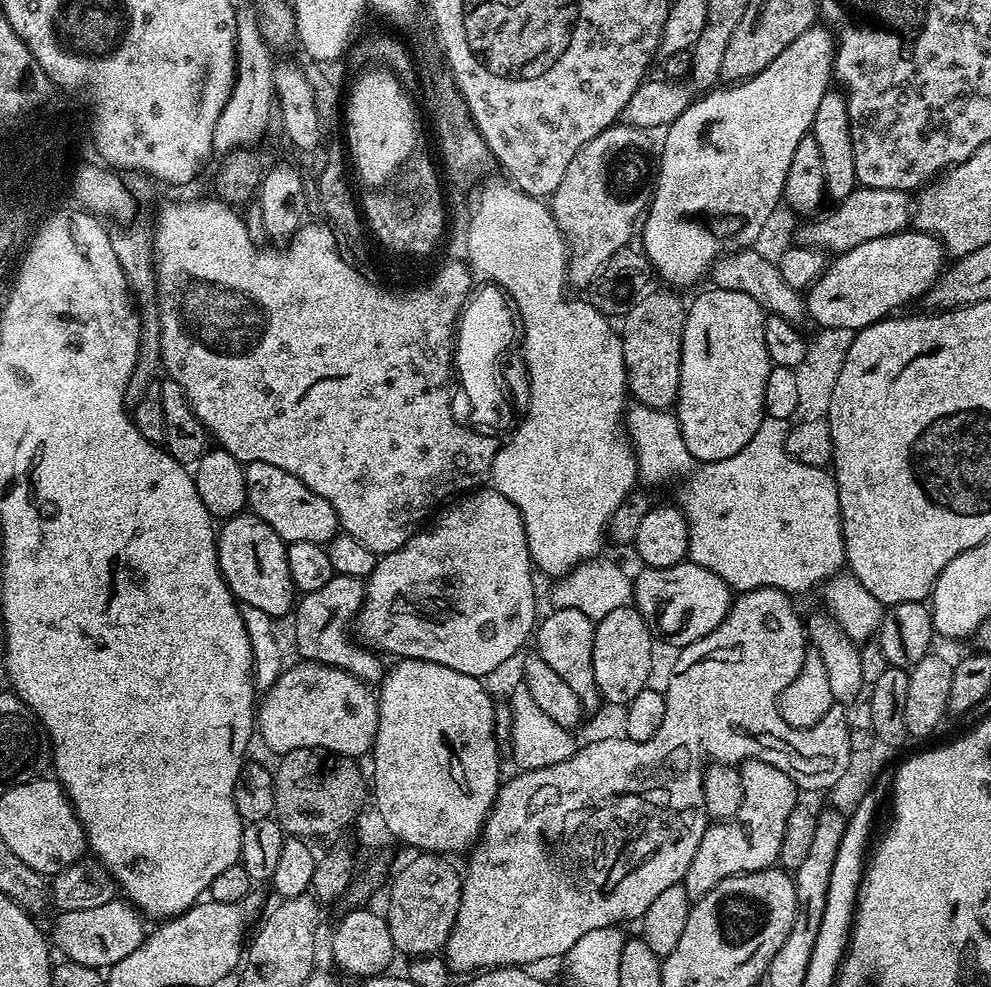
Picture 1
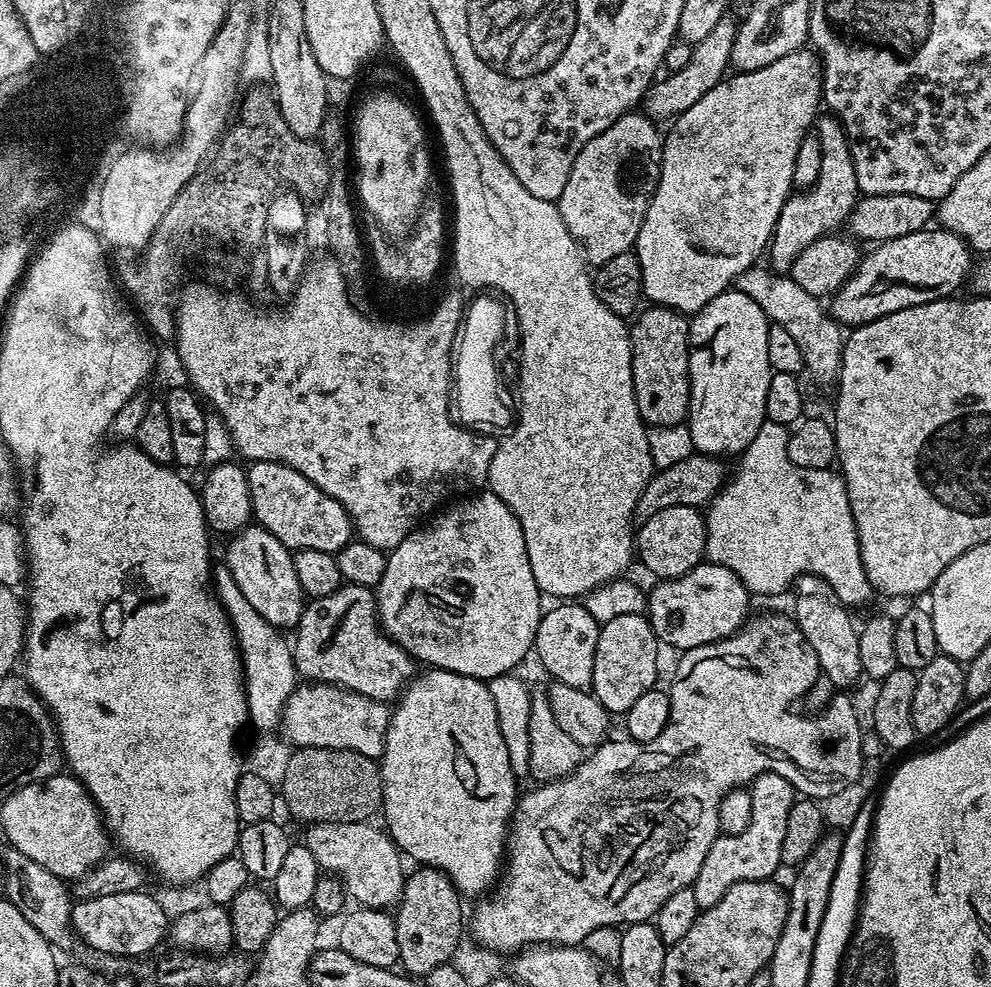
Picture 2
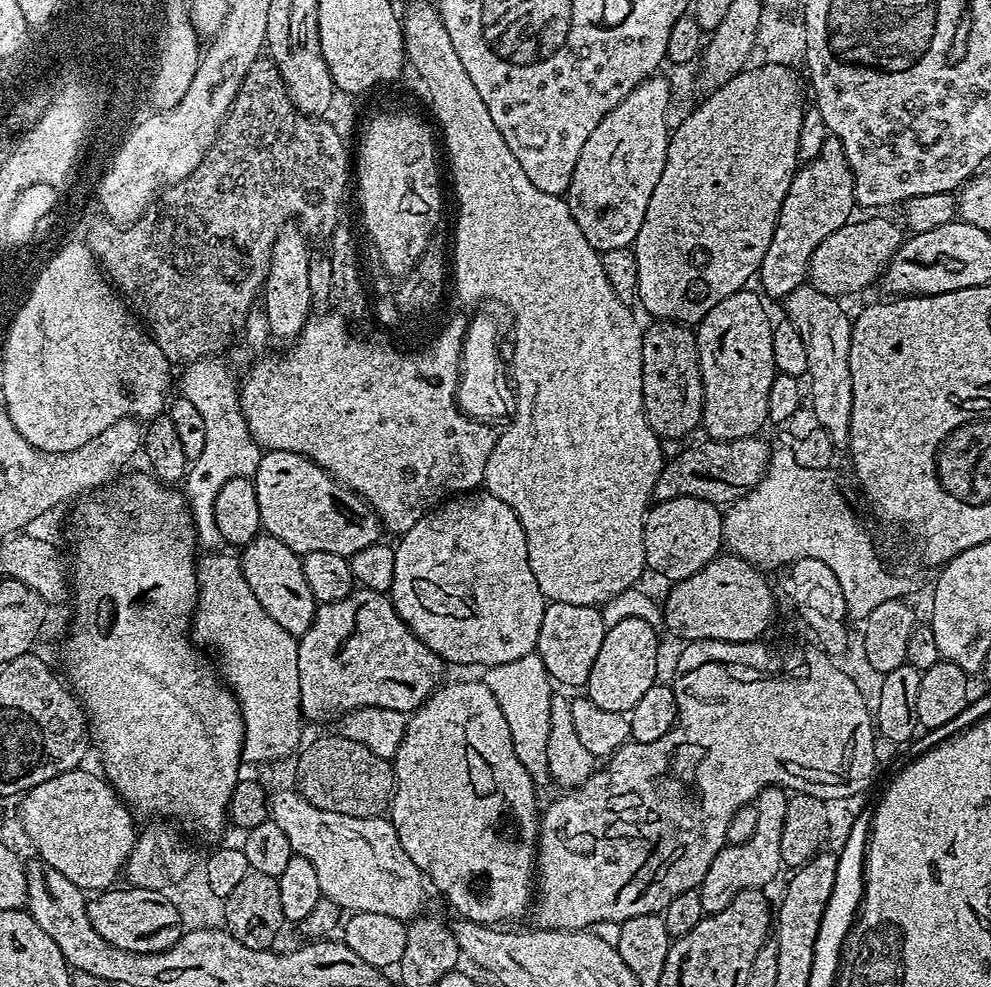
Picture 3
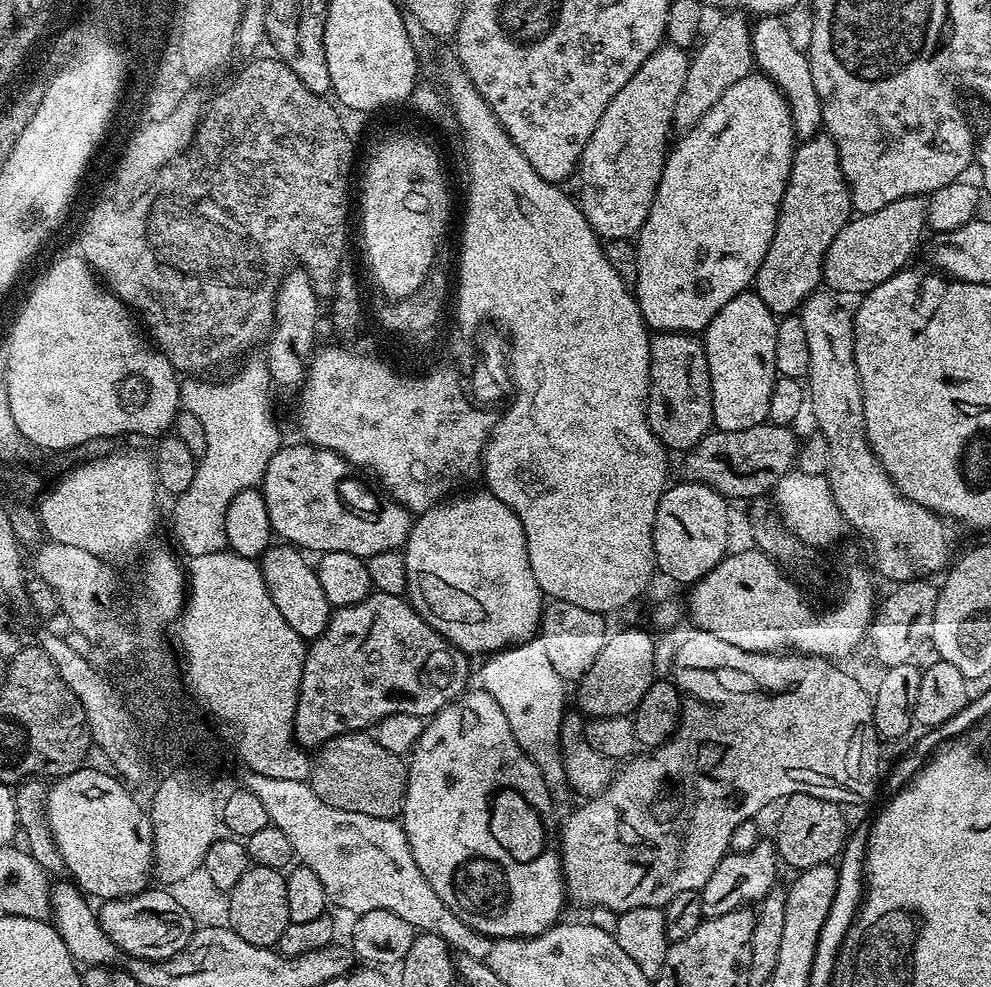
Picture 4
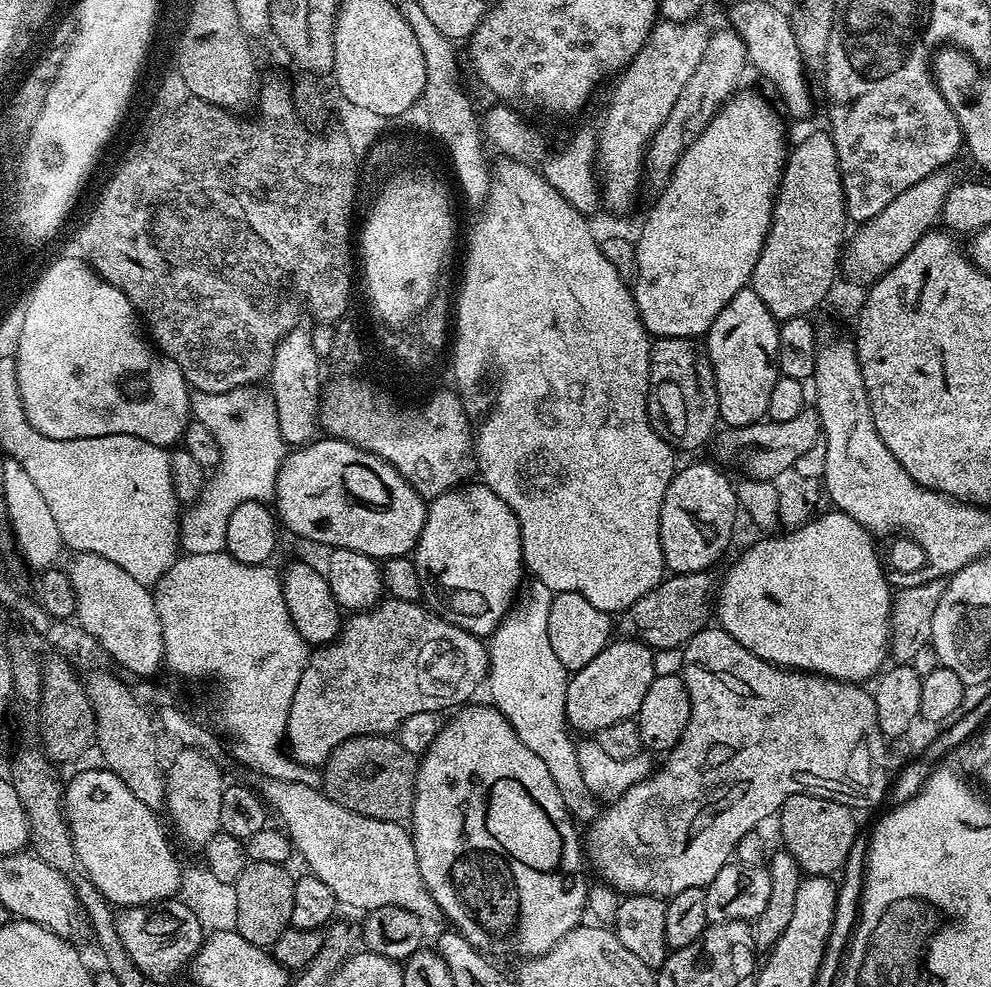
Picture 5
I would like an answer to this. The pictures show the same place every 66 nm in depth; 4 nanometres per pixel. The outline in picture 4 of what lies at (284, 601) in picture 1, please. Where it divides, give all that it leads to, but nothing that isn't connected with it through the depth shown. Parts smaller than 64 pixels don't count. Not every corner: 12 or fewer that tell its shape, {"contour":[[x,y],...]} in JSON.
{"contour":[[276,542],[258,563],[282,618],[302,639],[334,609],[301,549]]}

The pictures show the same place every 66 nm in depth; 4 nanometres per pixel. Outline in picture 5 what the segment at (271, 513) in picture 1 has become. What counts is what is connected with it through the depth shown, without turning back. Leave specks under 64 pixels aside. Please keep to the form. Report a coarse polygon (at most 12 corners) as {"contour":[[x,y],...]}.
{"contour":[[317,438],[277,472],[283,527],[383,562],[428,504],[390,462]]}

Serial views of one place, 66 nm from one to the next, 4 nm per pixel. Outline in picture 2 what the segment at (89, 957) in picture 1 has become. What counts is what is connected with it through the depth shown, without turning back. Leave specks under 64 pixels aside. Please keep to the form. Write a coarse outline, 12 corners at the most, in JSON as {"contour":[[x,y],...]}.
{"contour":[[148,890],[76,900],[93,952],[144,956],[170,932]]}

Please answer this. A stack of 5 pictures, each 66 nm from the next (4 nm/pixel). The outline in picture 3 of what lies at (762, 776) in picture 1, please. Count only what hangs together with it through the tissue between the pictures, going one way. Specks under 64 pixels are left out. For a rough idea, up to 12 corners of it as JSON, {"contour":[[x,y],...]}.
{"contour":[[766,788],[754,801],[758,830],[725,843],[698,889],[702,910],[730,906],[782,872],[789,793]]}

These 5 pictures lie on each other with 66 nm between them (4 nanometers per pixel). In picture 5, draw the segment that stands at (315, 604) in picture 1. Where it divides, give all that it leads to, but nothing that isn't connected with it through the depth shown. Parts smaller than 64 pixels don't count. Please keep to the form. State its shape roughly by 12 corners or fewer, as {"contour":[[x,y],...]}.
{"contour":[[381,599],[309,655],[287,751],[469,703],[488,645]]}

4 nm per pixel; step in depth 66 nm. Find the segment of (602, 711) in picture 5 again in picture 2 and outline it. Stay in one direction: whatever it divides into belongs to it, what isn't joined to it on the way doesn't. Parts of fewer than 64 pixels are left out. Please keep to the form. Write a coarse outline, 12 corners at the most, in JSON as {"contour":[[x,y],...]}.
{"contour":[[644,614],[600,625],[590,689],[610,714],[657,687]]}

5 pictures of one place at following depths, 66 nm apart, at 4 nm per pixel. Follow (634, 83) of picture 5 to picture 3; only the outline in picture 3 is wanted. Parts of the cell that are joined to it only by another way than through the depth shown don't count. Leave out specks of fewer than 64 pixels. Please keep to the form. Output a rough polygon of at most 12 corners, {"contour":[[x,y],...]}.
{"contour":[[672,88],[602,118],[566,199],[601,254],[635,243],[665,169]]}

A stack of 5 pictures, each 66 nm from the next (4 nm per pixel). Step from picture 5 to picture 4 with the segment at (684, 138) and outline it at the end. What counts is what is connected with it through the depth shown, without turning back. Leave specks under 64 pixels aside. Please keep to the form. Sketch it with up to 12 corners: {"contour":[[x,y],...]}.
{"contour":[[725,11],[691,53],[673,129],[753,71],[752,24]]}

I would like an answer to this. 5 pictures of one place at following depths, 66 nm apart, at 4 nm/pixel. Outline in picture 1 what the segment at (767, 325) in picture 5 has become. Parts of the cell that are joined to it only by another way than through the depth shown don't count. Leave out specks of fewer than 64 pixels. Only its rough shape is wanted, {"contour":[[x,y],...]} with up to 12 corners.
{"contour":[[717,287],[686,308],[674,415],[693,461],[765,417],[766,313]]}

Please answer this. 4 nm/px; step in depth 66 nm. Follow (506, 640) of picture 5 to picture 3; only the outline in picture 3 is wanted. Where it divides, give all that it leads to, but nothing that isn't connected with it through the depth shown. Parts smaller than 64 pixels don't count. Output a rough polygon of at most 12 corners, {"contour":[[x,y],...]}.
{"contour":[[535,654],[487,669],[514,754],[547,773],[554,684]]}

